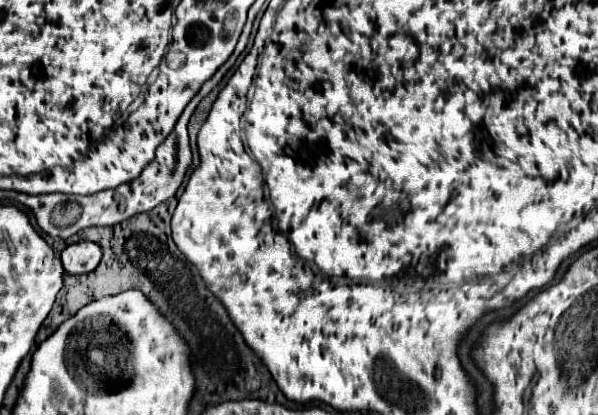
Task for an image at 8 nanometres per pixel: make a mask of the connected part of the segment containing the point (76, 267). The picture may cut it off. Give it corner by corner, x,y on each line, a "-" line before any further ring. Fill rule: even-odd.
76,242
62,252
62,266
68,274
92,272
102,258
102,250
94,242

